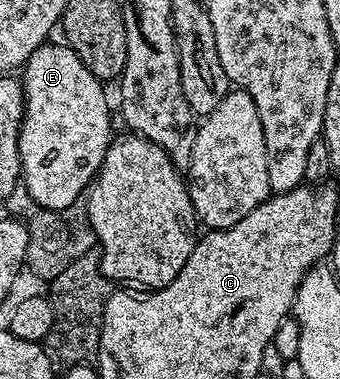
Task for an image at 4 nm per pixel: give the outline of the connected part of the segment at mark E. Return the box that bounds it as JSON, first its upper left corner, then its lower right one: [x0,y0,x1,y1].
[18,41,114,213]

